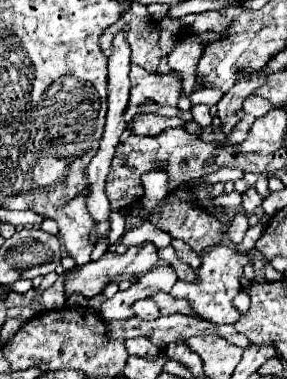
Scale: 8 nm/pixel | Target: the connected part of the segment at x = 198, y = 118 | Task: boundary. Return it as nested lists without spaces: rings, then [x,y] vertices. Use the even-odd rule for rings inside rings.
[[[195,105],[195,107],[191,107],[191,113],[193,113],[195,123],[199,123],[203,129],[207,129],[211,125],[211,115],[209,115],[207,105]]]

